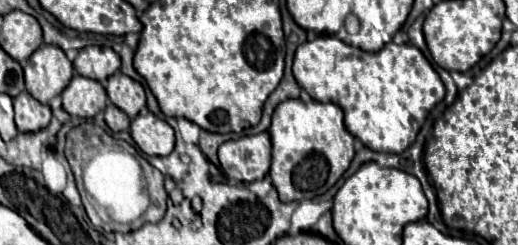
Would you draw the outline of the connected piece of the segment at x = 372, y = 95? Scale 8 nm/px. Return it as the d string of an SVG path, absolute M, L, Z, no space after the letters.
M321 35L298 45L292 71L314 101L342 107L346 129L368 149L382 153L408 149L430 109L444 99L442 79L422 51L408 43L386 43L380 51L368 53L342 43L335 35Z

